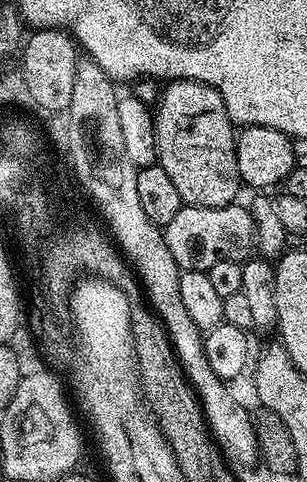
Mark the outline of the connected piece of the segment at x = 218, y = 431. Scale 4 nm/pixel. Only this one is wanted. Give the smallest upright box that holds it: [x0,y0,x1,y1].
[161,313,259,464]

